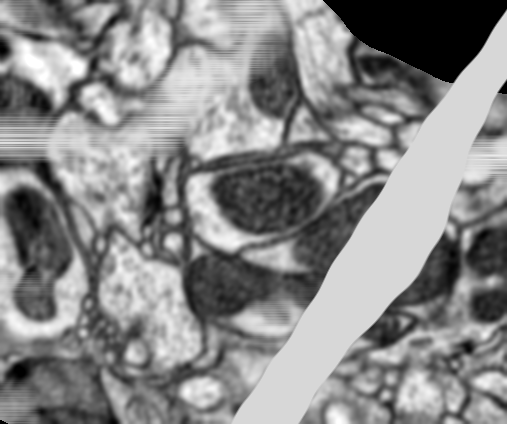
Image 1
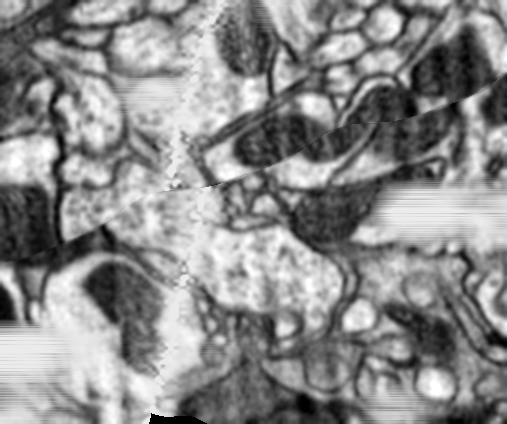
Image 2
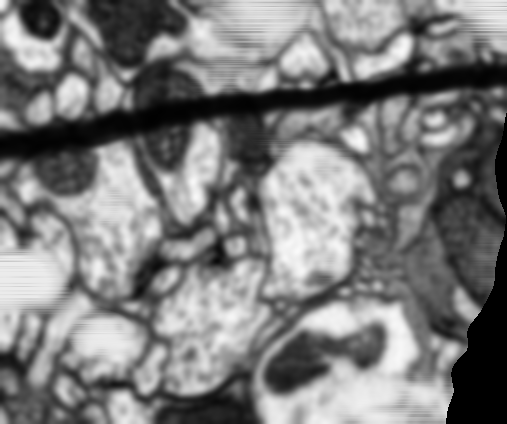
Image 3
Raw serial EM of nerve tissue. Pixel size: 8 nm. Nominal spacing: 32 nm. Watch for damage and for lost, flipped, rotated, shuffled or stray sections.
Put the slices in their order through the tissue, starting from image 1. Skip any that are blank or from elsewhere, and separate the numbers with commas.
1, 2, 3

